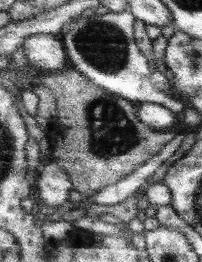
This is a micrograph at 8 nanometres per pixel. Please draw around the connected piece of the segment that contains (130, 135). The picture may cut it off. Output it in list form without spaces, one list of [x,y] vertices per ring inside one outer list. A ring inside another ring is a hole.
[[[73,66],[68,67],[66,70],[57,71],[57,72],[46,72],[44,74],[41,71],[30,68],[29,73],[33,77],[34,81],[37,83],[42,83],[43,85],[47,85],[51,90],[53,90],[56,94],[56,98],[58,99],[58,117],[55,119],[55,122],[51,124],[51,130],[49,132],[49,139],[55,143],[55,161],[60,168],[63,168],[65,172],[67,172],[67,176],[69,176],[70,180],[73,183],[74,190],[78,191],[81,195],[89,198],[93,197],[93,195],[99,193],[102,188],[106,186],[115,184],[121,180],[124,180],[129,174],[133,174],[135,170],[138,170],[141,166],[144,166],[147,162],[150,162],[171,140],[174,140],[178,135],[175,129],[171,129],[170,131],[156,131],[153,129],[149,129],[147,124],[143,124],[138,117],[138,104],[132,103],[128,101],[126,98],[121,98],[119,95],[113,94],[111,91],[105,90],[101,88],[99,85],[96,85],[91,79],[88,79],[86,75],[79,73]]]

